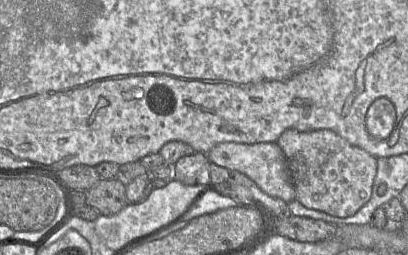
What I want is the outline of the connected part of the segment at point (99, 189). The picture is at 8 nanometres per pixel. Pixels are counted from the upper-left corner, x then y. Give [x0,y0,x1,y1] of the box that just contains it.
[86,179,128,215]

